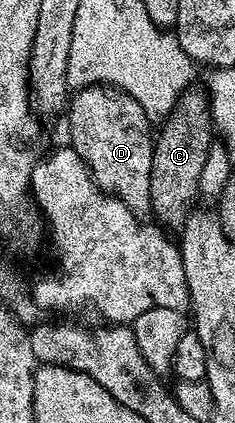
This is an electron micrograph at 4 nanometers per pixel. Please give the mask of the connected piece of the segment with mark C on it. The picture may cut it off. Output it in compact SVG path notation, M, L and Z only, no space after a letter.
M189 88L181 94L163 119L164 127L158 130L152 143L150 210L156 213L155 221L169 231L179 231L187 220L192 200L196 200L200 193L199 176L202 174L202 166L206 164L207 152L214 143L209 95L196 89Z

